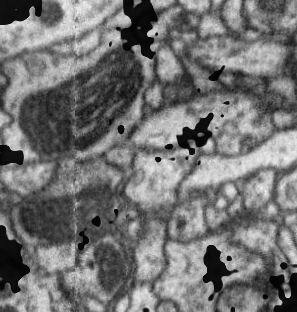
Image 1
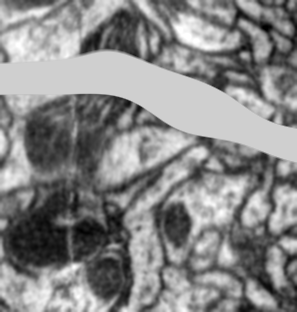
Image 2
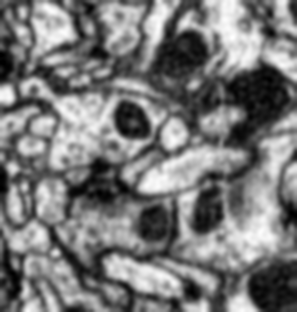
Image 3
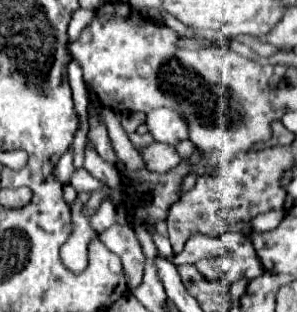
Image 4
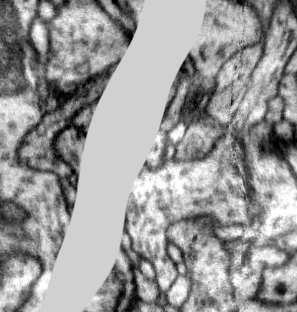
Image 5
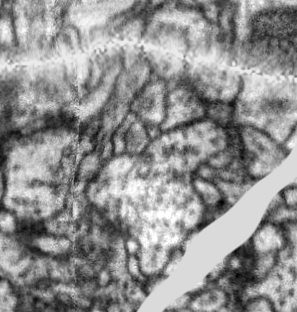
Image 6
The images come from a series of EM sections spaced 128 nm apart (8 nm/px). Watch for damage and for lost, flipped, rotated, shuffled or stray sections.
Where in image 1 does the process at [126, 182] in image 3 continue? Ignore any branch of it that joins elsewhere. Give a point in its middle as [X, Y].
[123, 156]

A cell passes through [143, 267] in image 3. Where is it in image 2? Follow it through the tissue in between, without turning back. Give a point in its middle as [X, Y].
[199, 35]

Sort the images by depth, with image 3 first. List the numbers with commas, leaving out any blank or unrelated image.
3, 2, 1, 4, 5, 6

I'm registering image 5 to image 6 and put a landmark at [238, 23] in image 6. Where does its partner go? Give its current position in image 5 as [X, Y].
[13, 11]

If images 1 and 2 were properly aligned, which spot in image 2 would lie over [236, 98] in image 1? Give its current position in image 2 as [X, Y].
[239, 82]

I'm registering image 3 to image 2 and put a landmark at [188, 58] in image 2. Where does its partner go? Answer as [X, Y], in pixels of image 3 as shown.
[114, 233]

